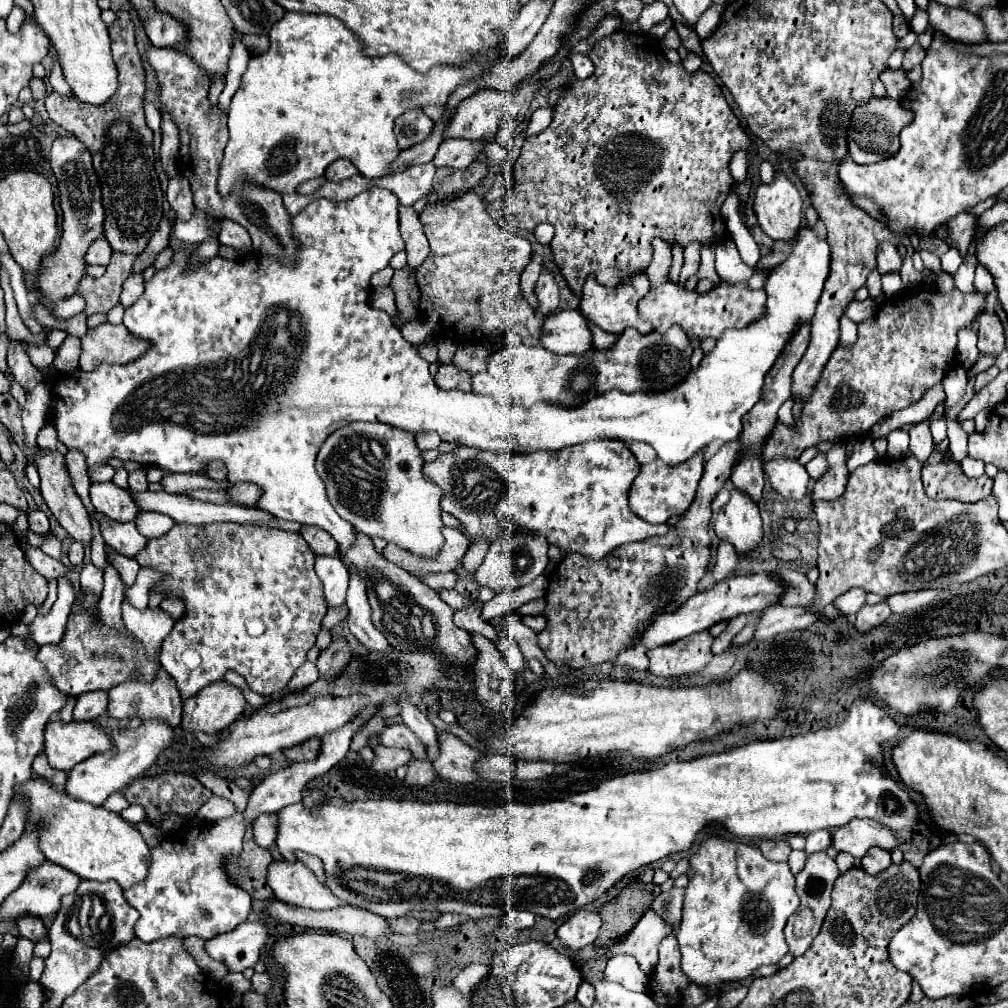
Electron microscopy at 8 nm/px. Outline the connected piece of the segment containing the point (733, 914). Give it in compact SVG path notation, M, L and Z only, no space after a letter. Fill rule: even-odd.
M706 836L698 852L690 858L694 876L686 886L682 920L676 930L676 940L682 952L680 968L688 980L714 996L724 984L740 982L752 976L752 972L764 964L778 964L788 952L784 940L784 924L788 916L798 908L798 896L794 890L794 876L788 864L770 862L756 846L736 844L718 836Z

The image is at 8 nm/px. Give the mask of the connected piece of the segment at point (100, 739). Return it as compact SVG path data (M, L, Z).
M50 720L44 730L44 754L56 770L68 772L96 752L112 748L112 742L92 722Z

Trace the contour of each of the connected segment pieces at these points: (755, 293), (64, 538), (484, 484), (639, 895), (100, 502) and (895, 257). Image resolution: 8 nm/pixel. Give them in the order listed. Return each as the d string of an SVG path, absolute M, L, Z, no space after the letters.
M670 280L656 290L650 290L650 294L640 300L638 312L640 318L650 322L656 332L666 332L672 324L678 324L684 328L688 338L720 338L726 328L744 328L750 322L758 320L760 314L766 308L766 294L764 290L750 290L746 282L742 284L726 284L720 282L712 292L698 294L694 290L688 290L686 286L672 284Z
M54 516L50 518L50 532L54 532L54 534L56 534L56 538L62 542L62 564L66 566L70 565L68 546L70 546L74 540L64 532L64 528L62 528L62 526L58 526L58 524L56 524L56 518L54 518Z
M594 440L594 442L588 442L588 444L576 444L576 446L566 446L562 448L560 452L482 452L482 450L476 450L476 448L468 448L468 446L456 446L452 452L442 452L438 454L438 458L434 462L428 462L424 464L422 472L424 476L438 484L442 488L442 500L440 500L440 506L444 512L450 512L458 522L460 526L464 528L466 536L470 538L470 542L476 542L480 538L484 538L486 542L494 542L496 538L500 536L508 536L508 534L514 534L518 530L526 530L526 534L532 534L532 536L544 536L548 540L550 546L558 546L562 552L578 552L582 556L588 556L592 560L600 560L604 558L608 552L612 552L614 548L626 544L626 542L640 542L648 536L664 536L666 532L669 532L673 525L664 523L661 525L652 525L644 520L640 520L628 506L628 490L636 478L640 470L640 464L638 460L634 458L634 454L628 450L626 444L622 442L612 442L612 440Z
M630 882L624 892L606 904L600 910L604 926L596 940L598 948L608 948L612 940L620 940L620 936L628 936L628 932L636 926L636 920L652 906L654 886L642 886L638 882Z
M114 482L90 484L90 500L96 512L102 512L116 522L132 522L142 512L132 500L132 494Z
M882 242L880 250L878 250L878 272L886 274L886 272L900 272L902 266L902 256L898 254L894 244Z

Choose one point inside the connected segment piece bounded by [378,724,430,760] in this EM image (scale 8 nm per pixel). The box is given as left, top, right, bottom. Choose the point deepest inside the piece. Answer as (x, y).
(396, 735)

